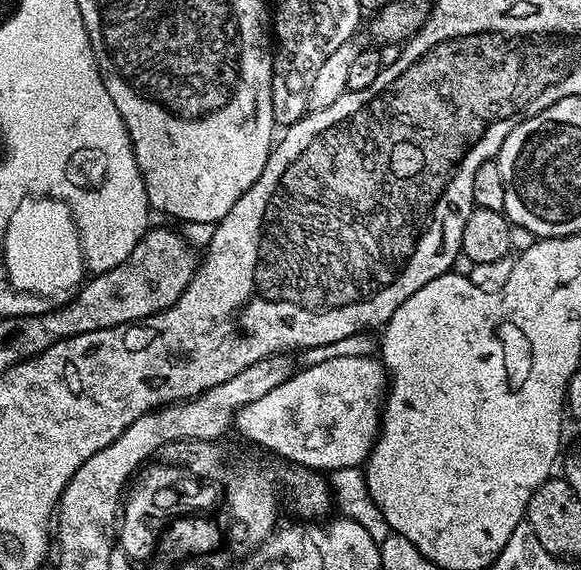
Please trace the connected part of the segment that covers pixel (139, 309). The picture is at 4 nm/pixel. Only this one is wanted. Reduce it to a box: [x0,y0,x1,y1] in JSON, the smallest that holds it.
[54,227,196,339]

